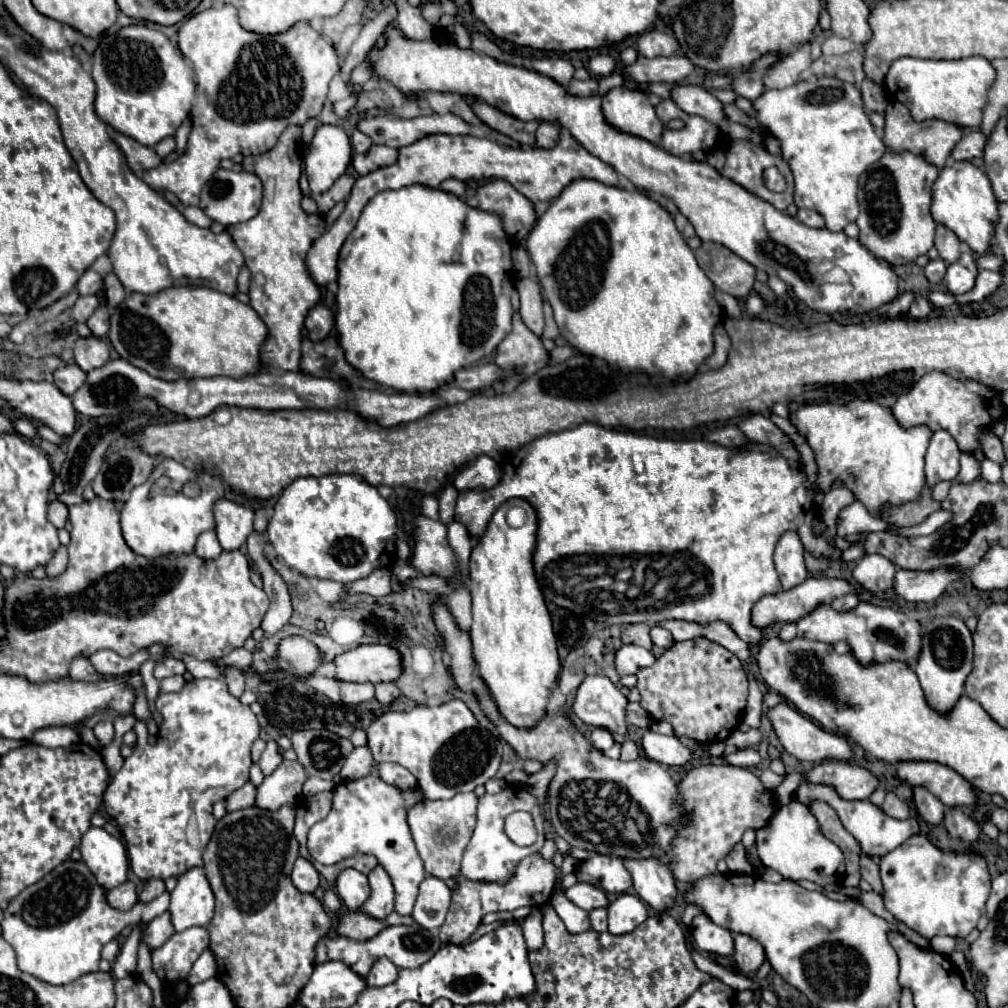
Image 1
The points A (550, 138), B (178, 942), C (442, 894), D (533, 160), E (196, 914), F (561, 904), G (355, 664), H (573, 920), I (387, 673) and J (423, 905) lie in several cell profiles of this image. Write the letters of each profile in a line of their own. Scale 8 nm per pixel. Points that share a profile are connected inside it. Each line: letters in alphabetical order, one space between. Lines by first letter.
A
B
C J
D
E
F H
G I

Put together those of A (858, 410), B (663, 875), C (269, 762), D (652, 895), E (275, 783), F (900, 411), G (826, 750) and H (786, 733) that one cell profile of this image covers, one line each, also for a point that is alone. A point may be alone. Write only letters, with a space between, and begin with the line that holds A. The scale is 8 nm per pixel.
A
B D
C
E
F
G H

